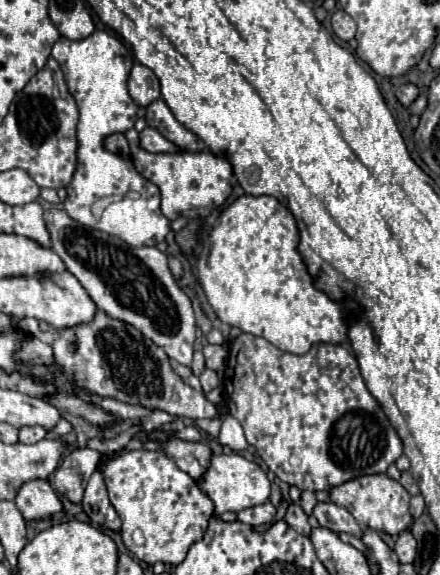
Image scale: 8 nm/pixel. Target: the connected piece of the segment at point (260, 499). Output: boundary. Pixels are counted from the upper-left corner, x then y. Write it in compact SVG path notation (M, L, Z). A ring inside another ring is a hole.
M213 454L209 468L203 472L197 484L201 492L205 492L213 500L215 514L241 512L243 508L265 504L271 494L271 482L265 476L265 472L255 462L249 462L239 454Z

